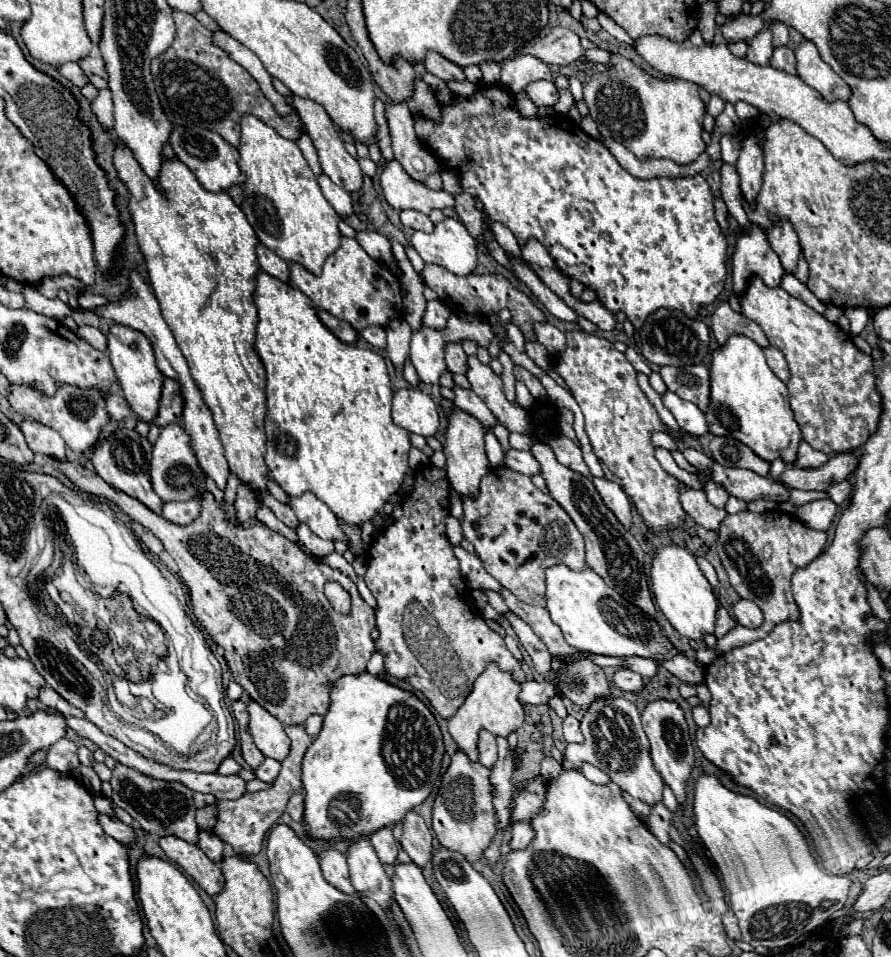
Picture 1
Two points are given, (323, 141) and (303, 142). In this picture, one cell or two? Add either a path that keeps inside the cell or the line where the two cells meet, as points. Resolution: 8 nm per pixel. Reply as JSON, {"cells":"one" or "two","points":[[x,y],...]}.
{"cells":"two","points":[[308,133],[309,138],[312,140],[312,143],[316,148],[320,165],[323,169],[323,174]]}

